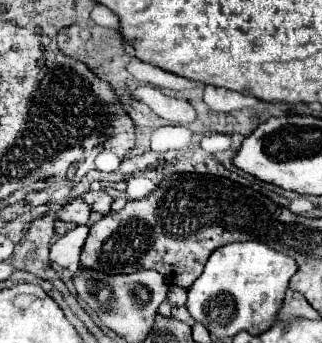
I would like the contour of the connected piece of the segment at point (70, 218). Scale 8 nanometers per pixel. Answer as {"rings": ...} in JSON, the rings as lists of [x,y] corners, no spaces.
{"rings":[[[74,198],[68,204],[64,204],[58,212],[56,212],[58,220],[64,222],[74,222],[74,224],[86,224],[88,216],[90,216],[90,208],[86,208],[86,202],[82,198]]]}

